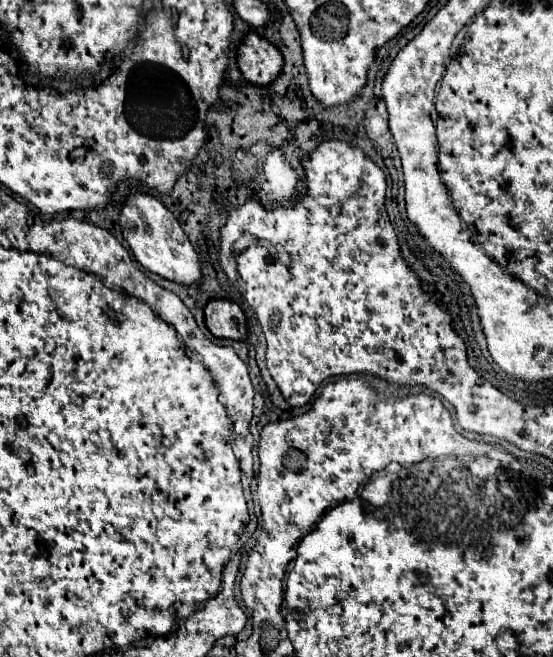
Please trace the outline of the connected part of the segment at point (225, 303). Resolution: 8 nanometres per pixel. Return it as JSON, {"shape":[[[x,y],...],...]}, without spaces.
{"shape":[[[210,300],[206,310],[206,326],[216,338],[228,338],[228,340],[248,340],[248,322],[244,316],[244,310],[232,302],[232,300]]]}

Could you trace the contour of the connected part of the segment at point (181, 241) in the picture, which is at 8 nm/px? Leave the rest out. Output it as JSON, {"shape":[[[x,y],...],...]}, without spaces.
{"shape":[[[136,192],[132,194],[120,214],[120,226],[122,234],[134,254],[134,258],[148,268],[154,274],[160,274],[162,278],[182,284],[182,286],[196,286],[202,282],[202,268],[198,262],[198,254],[194,246],[190,244],[188,236],[180,228],[178,220],[172,216],[172,212],[154,196]]]}

